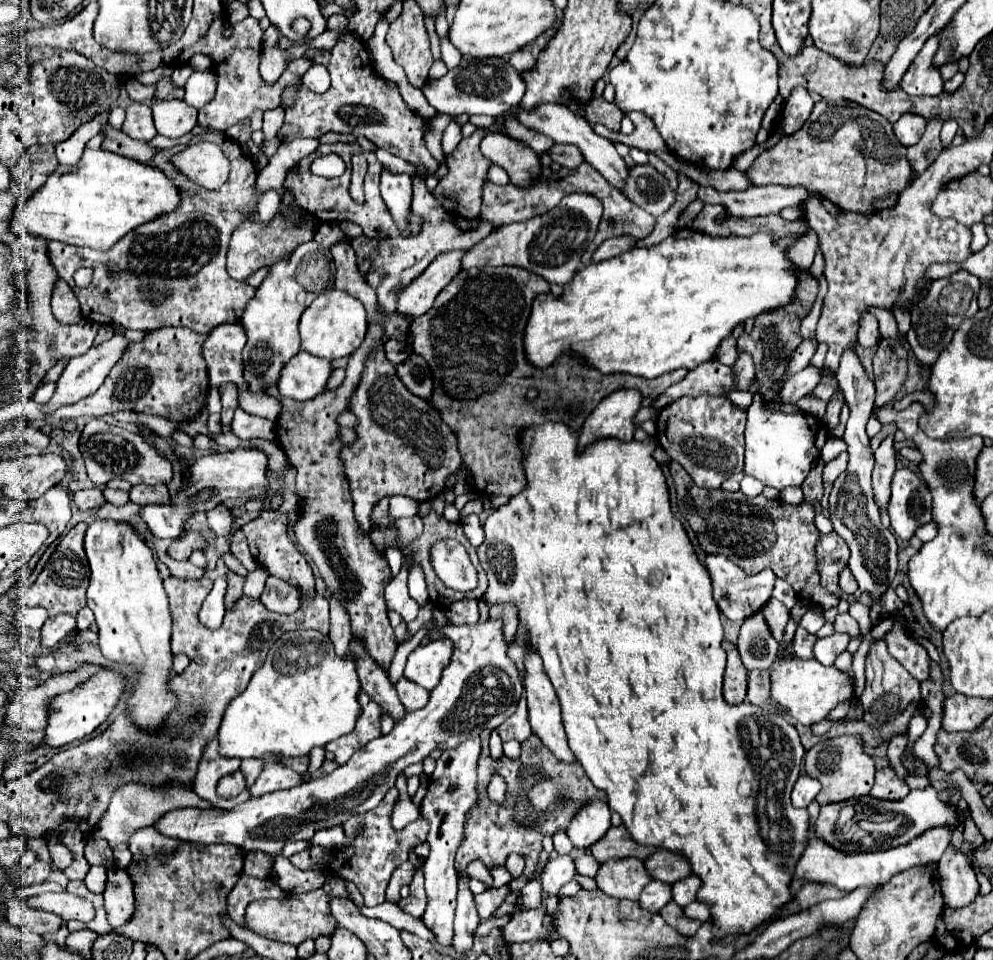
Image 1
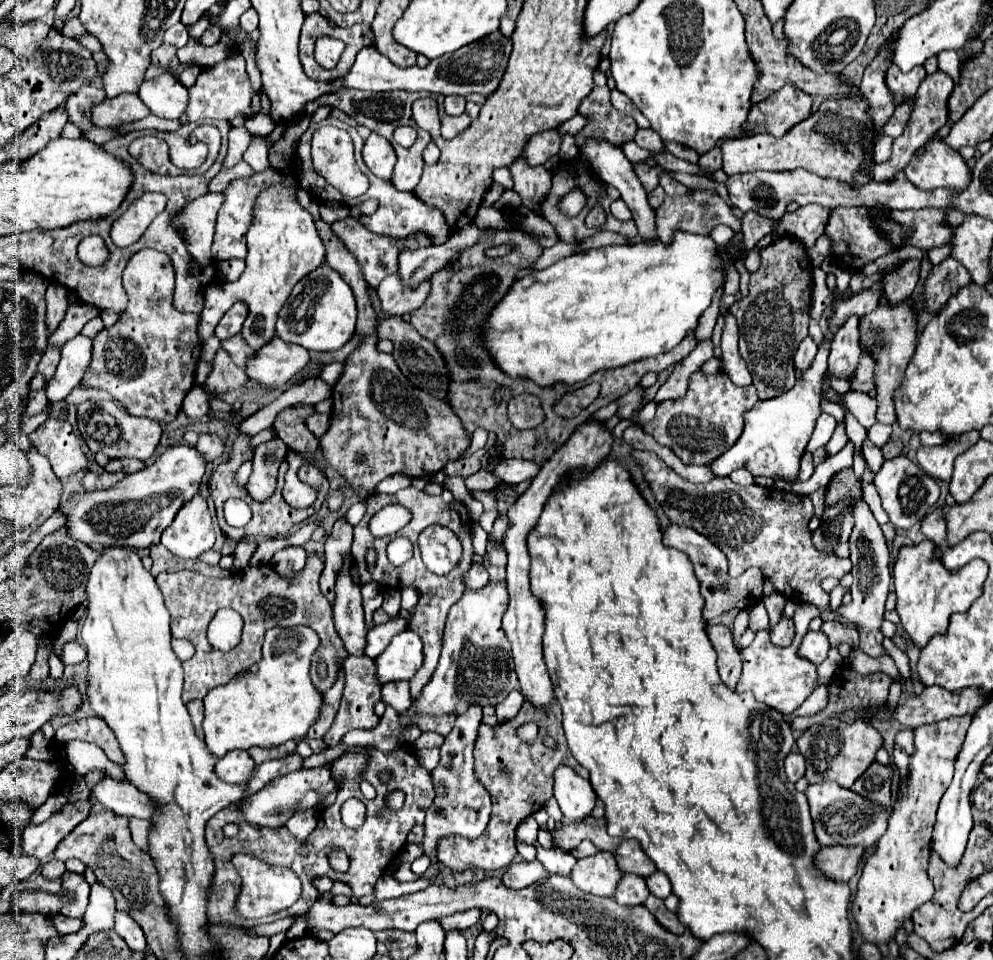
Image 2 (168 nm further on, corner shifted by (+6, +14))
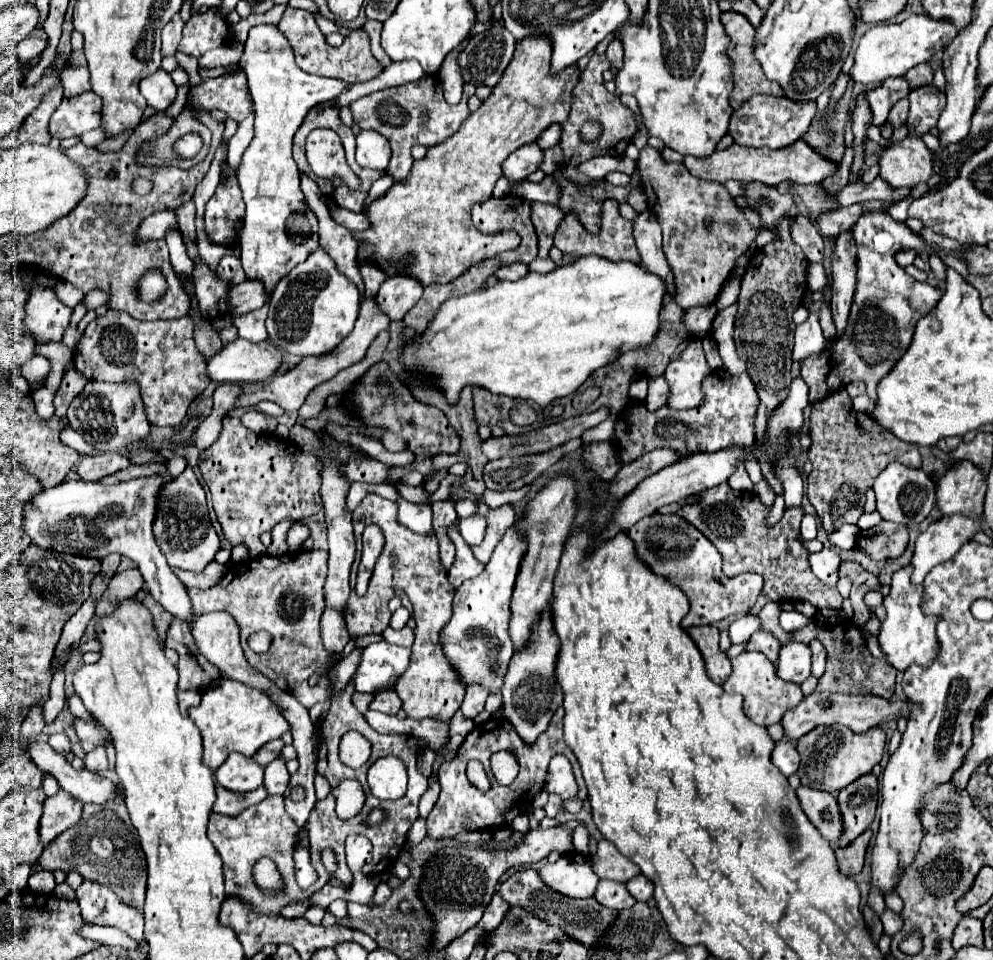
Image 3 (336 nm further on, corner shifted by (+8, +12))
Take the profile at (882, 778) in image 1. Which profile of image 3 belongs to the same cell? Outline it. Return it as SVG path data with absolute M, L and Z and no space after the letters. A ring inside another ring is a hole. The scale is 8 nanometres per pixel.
M872 772L860 776L856 782L840 790L836 798L846 826L840 846L848 846L854 838L868 830L874 820L874 812L878 806L878 778Z

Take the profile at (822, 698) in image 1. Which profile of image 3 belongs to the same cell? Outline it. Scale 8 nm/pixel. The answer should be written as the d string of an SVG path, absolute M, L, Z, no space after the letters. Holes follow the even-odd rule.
M744 652L738 654L732 660L732 674L722 684L722 688L728 694L742 694L744 696L744 712L762 726L770 726L774 722L780 722L780 718L786 714L786 710L792 710L792 706L800 704L800 698L804 698L800 686L794 682L784 682L782 678L776 678L776 664L768 662L764 654L760 652Z

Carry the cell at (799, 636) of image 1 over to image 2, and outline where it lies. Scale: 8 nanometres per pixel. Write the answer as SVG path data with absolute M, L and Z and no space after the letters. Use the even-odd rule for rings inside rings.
M782 618L778 624L770 628L770 642L776 646L790 646L794 640L794 622L790 618Z

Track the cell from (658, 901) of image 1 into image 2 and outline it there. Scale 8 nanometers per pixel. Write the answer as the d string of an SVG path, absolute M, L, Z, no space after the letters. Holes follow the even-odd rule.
M624 874L616 886L616 892L614 892L614 900L620 906L638 906L648 896L650 896L650 892L646 892L644 878L634 876L634 874Z

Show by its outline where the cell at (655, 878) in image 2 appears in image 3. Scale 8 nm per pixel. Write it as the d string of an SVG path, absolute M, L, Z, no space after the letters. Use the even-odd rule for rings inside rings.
M642 874L638 878L632 878L628 884L628 892L642 902L648 902L652 898L652 882L648 878L644 878Z

